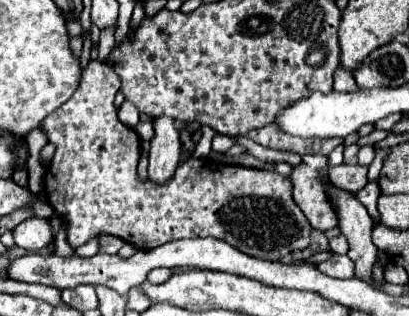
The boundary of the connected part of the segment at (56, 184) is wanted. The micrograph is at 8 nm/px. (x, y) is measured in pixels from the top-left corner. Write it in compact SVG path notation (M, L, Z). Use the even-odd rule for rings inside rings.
M91 59L81 75L79 89L41 125L49 141L57 145L53 161L45 173L45 195L51 207L67 225L67 239L73 249L99 233L115 235L135 245L137 249L155 249L175 239L215 237L233 245L245 255L265 261L283 261L293 251L301 251L309 245L311 223L307 217L303 217L303 211L293 199L293 183L289 177L275 171L223 165L211 157L189 157L177 165L173 177L167 183L159 185L151 179L141 181L137 175L137 161L141 157L139 137L133 129L117 119L117 109L113 105L119 87L119 75L109 65Z

